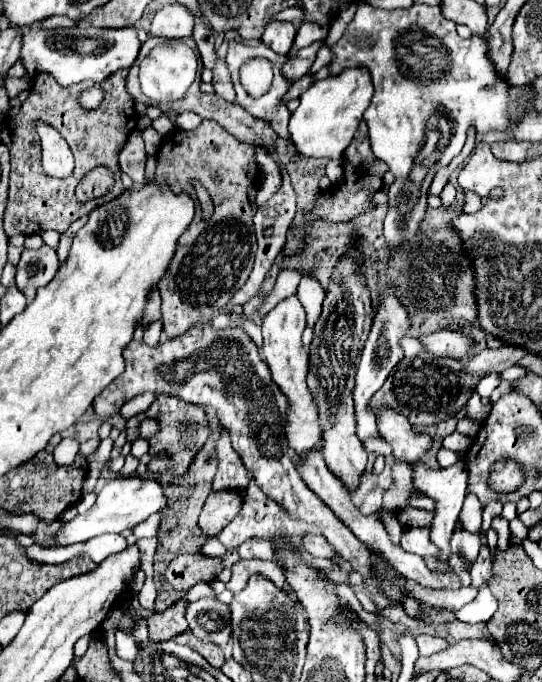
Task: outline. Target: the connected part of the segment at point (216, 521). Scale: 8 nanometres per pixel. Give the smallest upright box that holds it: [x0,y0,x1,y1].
[198,492,242,538]

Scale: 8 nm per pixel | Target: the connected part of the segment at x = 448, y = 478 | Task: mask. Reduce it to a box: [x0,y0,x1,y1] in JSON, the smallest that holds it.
[412,462,468,562]

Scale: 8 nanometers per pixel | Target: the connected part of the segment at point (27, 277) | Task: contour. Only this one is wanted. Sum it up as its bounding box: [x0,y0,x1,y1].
[16,246,58,300]

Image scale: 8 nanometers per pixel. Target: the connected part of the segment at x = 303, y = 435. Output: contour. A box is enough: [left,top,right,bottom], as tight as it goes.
[260,296,322,462]

